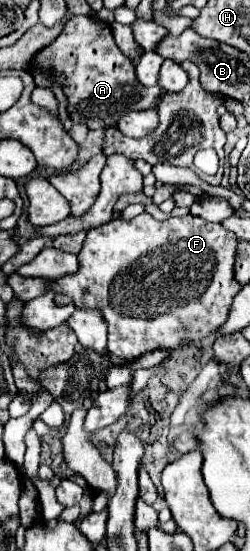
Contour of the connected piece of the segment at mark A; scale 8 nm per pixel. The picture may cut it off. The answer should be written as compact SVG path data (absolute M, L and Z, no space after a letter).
M74 16L64 26L62 34L48 46L48 50L42 50L32 64L44 72L48 68L54 70L54 78L34 74L36 84L50 86L52 80L58 80L68 96L70 118L86 124L90 130L118 124L118 120L130 110L130 102L132 110L156 110L164 94L164 90L146 88L138 82L132 60L118 50L110 26L96 16Z

